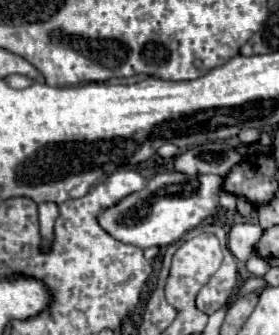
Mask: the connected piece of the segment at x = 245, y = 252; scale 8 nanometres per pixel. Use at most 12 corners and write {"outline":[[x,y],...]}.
{"outline":[[255,222],[233,224],[229,250],[239,262],[257,254],[263,228]]}

